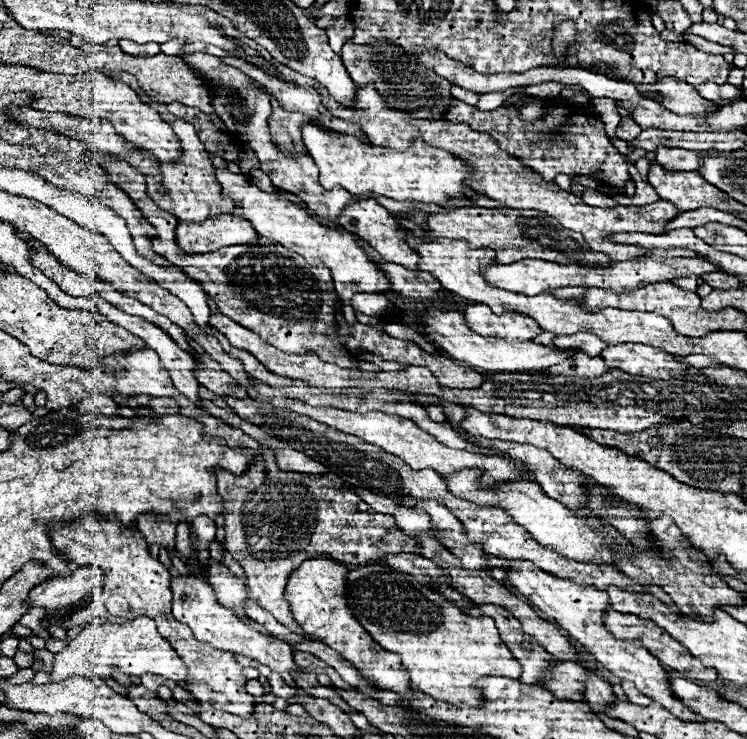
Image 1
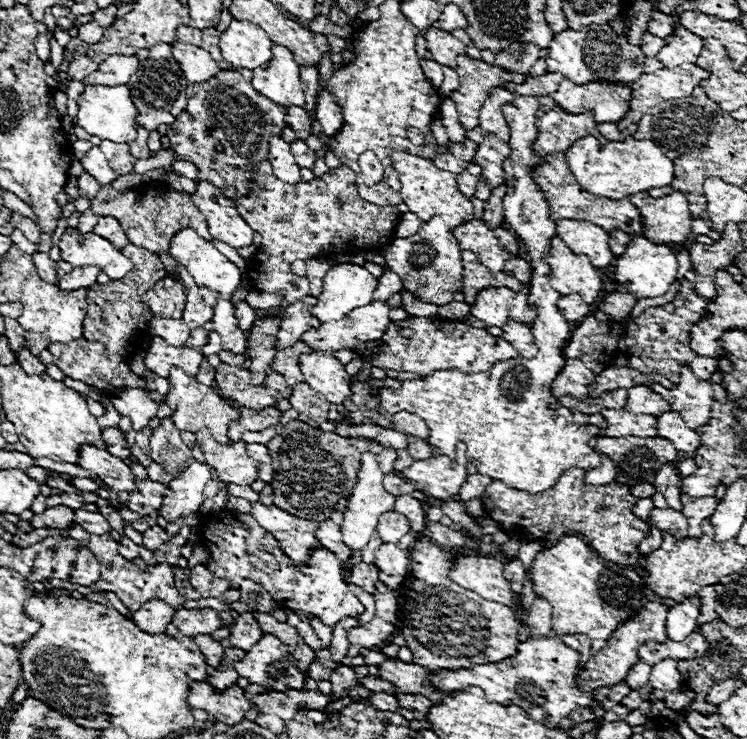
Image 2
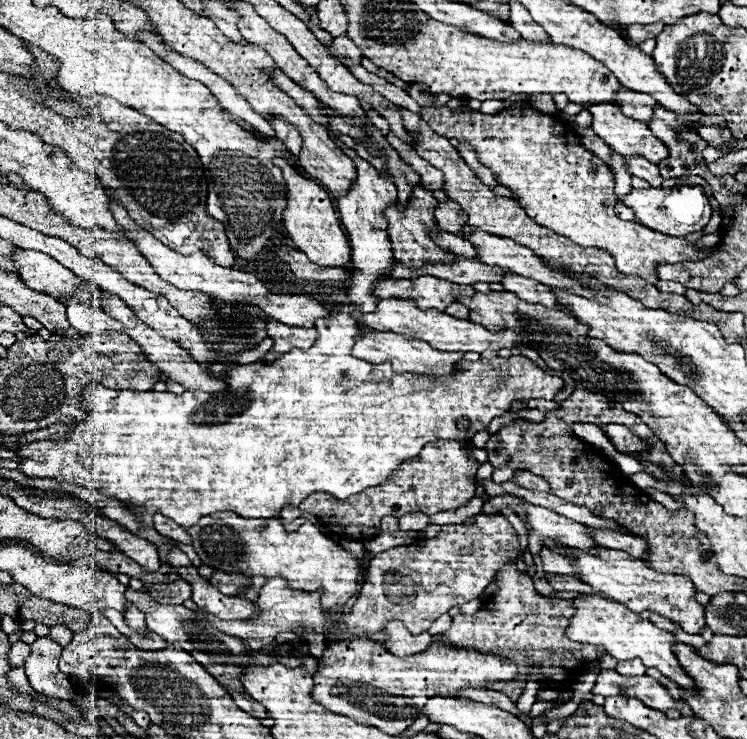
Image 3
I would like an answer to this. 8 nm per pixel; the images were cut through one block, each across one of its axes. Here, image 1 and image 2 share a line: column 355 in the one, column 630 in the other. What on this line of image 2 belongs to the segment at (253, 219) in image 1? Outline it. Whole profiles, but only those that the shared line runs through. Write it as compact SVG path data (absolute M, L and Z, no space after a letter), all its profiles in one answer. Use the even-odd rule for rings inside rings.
M630 236L626 252L614 260L618 292L632 294L636 298L656 298L668 292L670 284L676 280L676 254L666 244L654 244L644 236Z

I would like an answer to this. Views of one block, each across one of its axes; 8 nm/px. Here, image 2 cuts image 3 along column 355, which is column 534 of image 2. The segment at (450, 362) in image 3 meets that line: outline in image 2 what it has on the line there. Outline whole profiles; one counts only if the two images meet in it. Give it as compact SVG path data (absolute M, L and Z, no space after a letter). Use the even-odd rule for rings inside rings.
M508 320L502 326L502 338L508 340L520 352L520 356L524 356L524 358L534 358L536 356L536 344L532 344L534 338L532 338L532 332L530 332L528 324Z

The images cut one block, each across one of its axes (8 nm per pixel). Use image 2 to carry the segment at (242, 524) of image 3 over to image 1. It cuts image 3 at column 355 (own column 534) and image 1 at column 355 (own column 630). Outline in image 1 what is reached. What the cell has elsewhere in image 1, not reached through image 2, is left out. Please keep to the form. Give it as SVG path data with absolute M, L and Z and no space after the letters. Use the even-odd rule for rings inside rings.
M380 564L360 566L348 574L346 592L348 592L348 604L354 616L370 632L370 636L384 650L402 656L402 664L410 674L412 688L416 692L428 694L434 700L444 700L448 704L482 706L484 698L476 686L480 676L504 676L504 678L518 680L522 674L518 660L500 640L498 628L492 618L472 618L464 614L460 608L456 608L452 602L450 606L444 606L444 598L440 594L416 582L416 578L410 574L404 574L404 572L398 572L396 568L386 568Z

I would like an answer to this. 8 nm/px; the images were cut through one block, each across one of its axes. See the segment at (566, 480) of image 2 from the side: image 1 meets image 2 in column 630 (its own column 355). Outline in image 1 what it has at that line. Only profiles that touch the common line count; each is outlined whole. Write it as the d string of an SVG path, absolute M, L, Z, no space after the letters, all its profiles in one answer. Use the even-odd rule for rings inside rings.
M260 450L260 454L264 454L264 464L252 464L252 468L240 476L218 476L218 492L224 500L226 522L224 546L244 568L250 598L254 598L258 606L268 610L292 632L308 636L294 622L284 600L286 580L292 570L296 570L304 560L322 554L352 566L366 564L368 560L380 560L386 554L418 554L418 544L394 526L392 516L356 512L360 496L344 492L342 486L346 484L338 476L278 472L272 452Z

